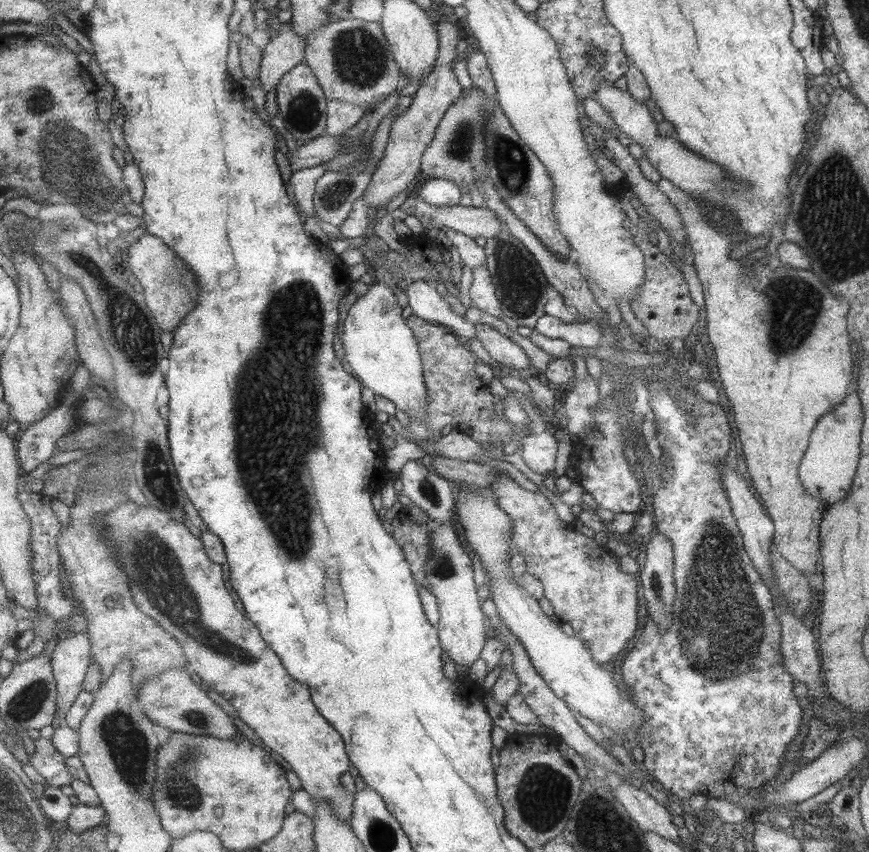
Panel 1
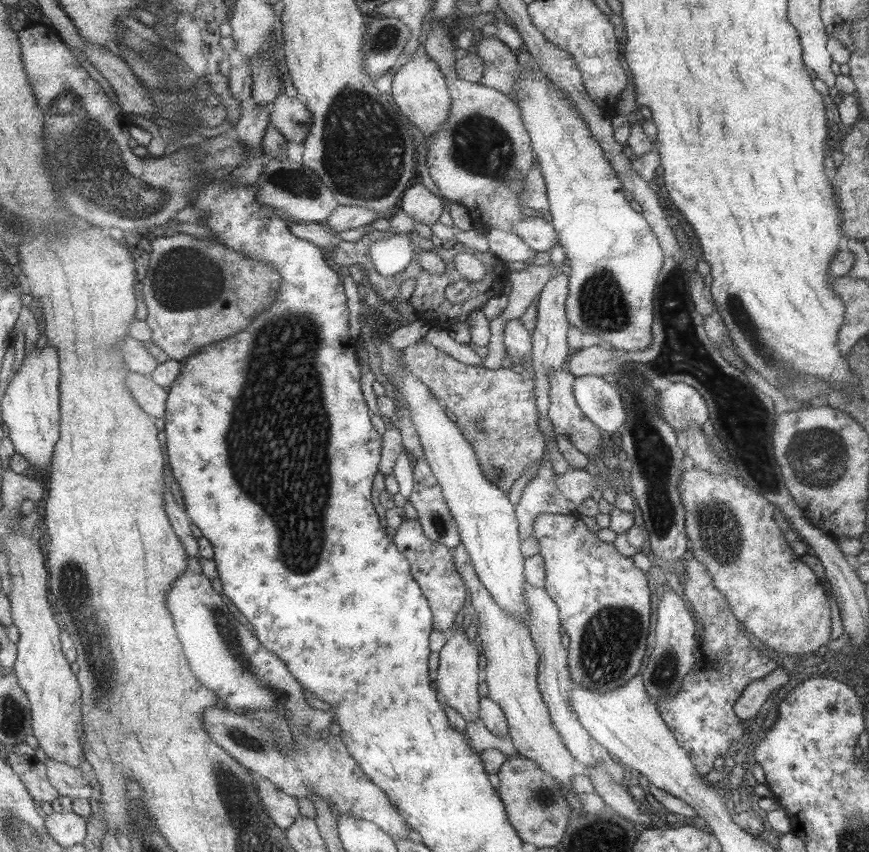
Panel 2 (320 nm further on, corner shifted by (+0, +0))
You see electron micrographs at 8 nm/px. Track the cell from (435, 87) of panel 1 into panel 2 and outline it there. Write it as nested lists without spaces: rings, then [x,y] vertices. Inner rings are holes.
[[[337,205],[324,222],[331,231],[340,233],[345,230],[355,230],[360,226],[365,227],[375,218],[377,214],[374,210],[360,206]]]

